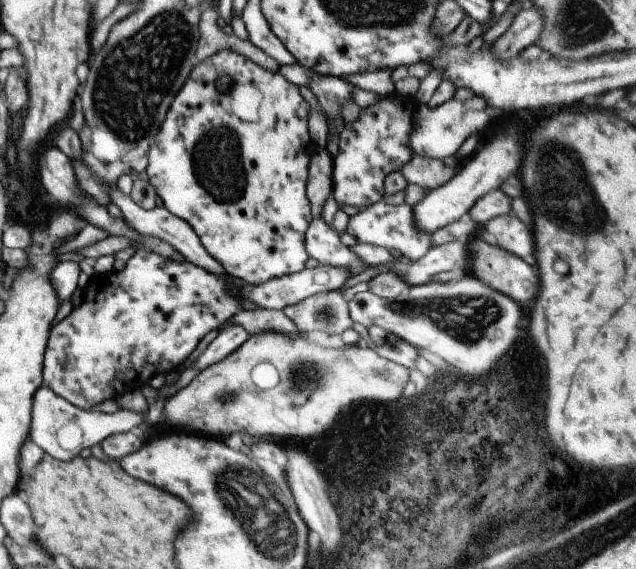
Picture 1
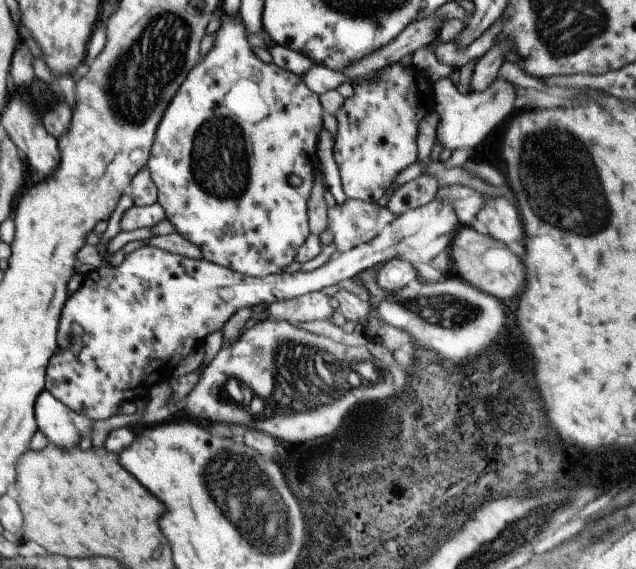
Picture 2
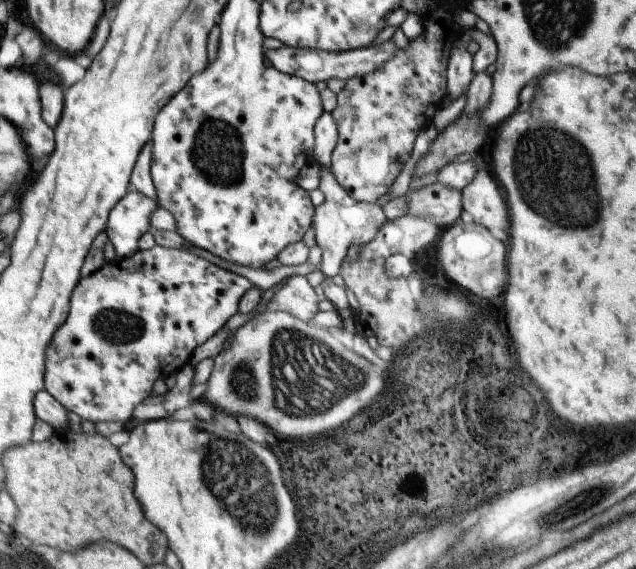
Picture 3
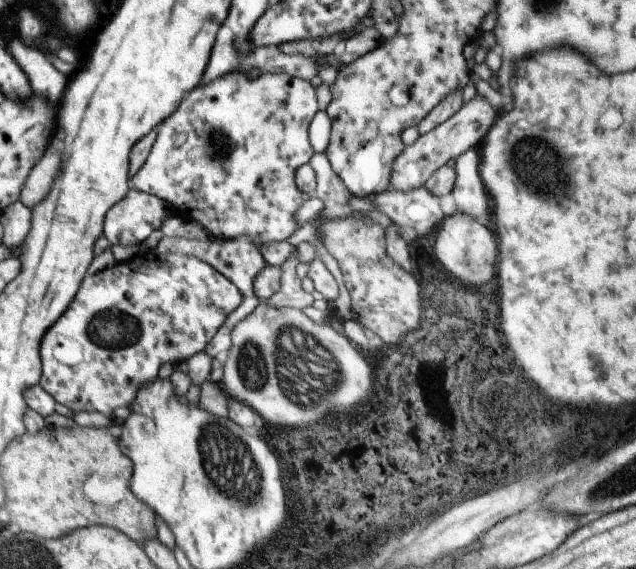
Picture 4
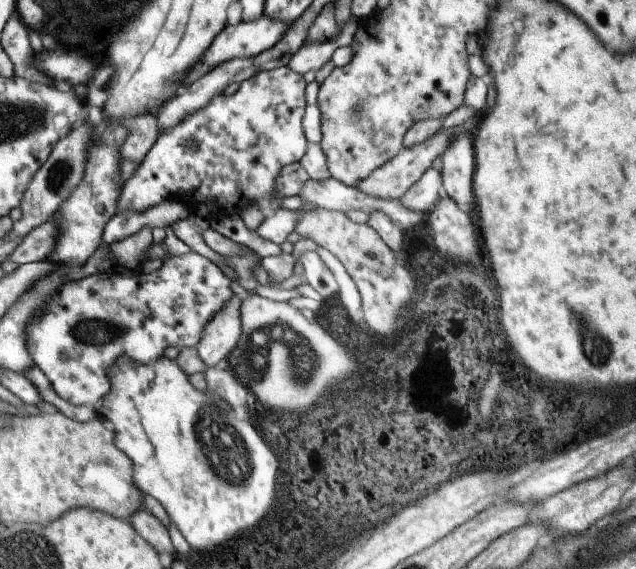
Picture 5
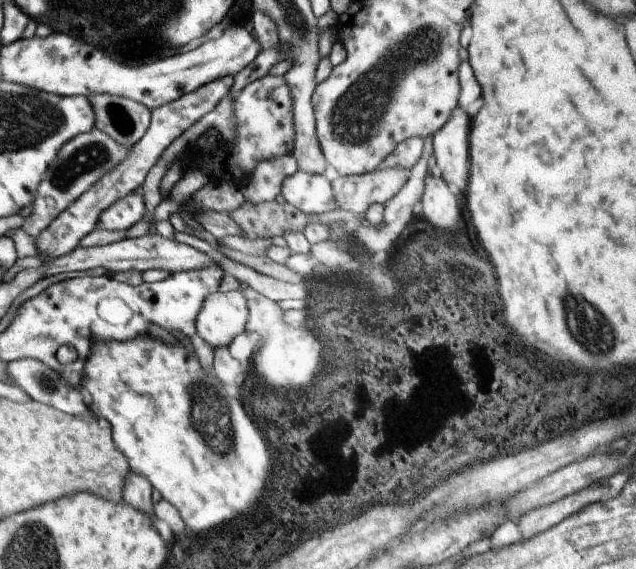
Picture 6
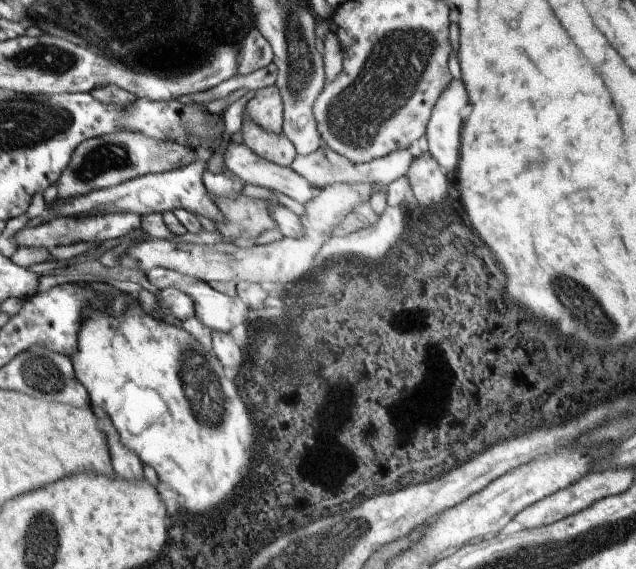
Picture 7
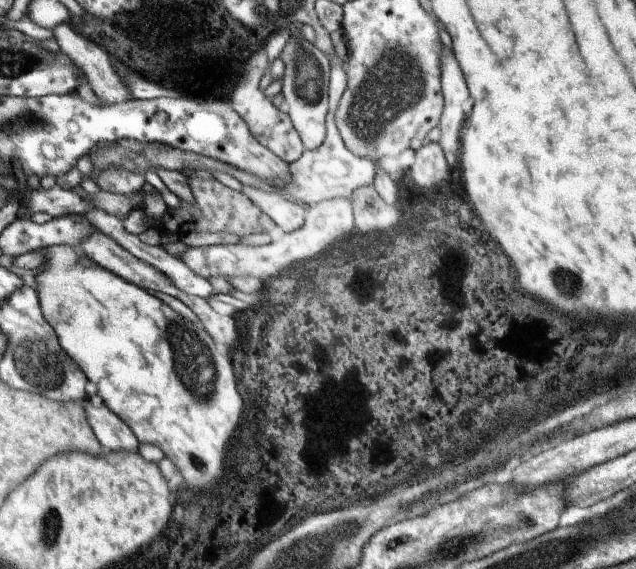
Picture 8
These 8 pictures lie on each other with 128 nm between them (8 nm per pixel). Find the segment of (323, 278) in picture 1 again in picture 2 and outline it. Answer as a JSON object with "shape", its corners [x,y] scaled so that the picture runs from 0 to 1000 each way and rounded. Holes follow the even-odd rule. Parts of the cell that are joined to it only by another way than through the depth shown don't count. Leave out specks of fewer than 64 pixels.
{"shape":[[[682,350],[679,355],[668,359],[667,362],[659,362],[657,366],[649,366],[648,369],[640,369],[635,376],[624,380],[619,390],[613,390],[607,399],[599,402],[599,409],[591,413],[582,425],[564,429],[557,436],[552,436],[549,441],[539,443],[531,453],[519,457],[519,460],[509,462],[506,467],[484,478],[469,476],[467,480],[440,480],[440,482],[425,482],[417,487],[396,487],[377,482],[369,475],[346,467],[344,464],[336,464],[327,460],[327,457],[318,455],[302,455],[292,450],[286,450],[277,445],[267,445],[248,432],[233,432],[228,431],[222,436],[211,439],[208,445],[200,446],[197,455],[192,459],[192,464],[187,466],[171,466],[157,471],[142,471],[142,478],[135,482],[129,503],[107,524],[101,545],[97,545],[97,559],[94,559],[94,569],[91,569],[91,619],[86,619],[82,624],[82,629],[75,634],[75,657],[72,657],[72,675],[71,684],[101,710],[101,714],[108,714],[119,728],[129,728],[135,731],[138,738],[151,742],[151,738],[167,738],[189,728],[189,717],[192,710],[198,708],[201,703],[214,705],[219,699],[233,699],[234,687],[233,684],[244,673],[258,673],[263,671],[269,663],[274,661],[277,654],[277,645],[280,640],[292,631],[299,619],[302,619],[310,608],[318,606],[318,601],[322,598],[324,591],[330,591],[333,583],[340,580],[347,580],[347,576],[362,562],[362,557],[377,545],[377,541],[399,541],[406,534],[415,534],[415,538],[423,538],[437,531],[437,527],[453,527],[453,524],[465,524],[465,520],[478,520],[478,517],[487,517],[487,513],[502,513],[522,503],[522,499],[531,499],[538,492],[550,492],[557,485],[563,485],[569,475],[575,471],[583,471],[590,464],[607,460],[621,452],[629,452],[642,439],[651,434],[667,434],[668,431],[679,425],[690,415],[701,411],[714,411],[717,404],[723,399],[722,387],[717,383],[717,373],[711,369],[711,362],[704,355],[689,355]]]}

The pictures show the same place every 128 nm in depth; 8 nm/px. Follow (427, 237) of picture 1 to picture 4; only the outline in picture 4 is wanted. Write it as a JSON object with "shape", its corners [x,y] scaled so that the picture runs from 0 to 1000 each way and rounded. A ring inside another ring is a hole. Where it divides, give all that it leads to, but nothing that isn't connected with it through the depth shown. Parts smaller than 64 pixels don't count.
{"shape":[[[494,269],[484,288],[487,290],[487,295],[494,297],[494,306],[497,306],[497,330],[494,343],[509,355],[509,369],[498,381],[491,383],[487,390],[481,390],[475,401],[465,404],[465,408],[459,411],[451,424],[462,432],[467,432],[478,424],[494,429],[494,432],[497,432],[497,439],[500,439],[498,450],[503,450],[502,455],[513,464],[513,471],[522,478],[522,485],[525,485],[531,496],[538,496],[535,467],[531,467],[528,453],[519,446],[519,439],[509,432],[509,425],[506,425],[506,418],[503,418],[503,408],[500,408],[500,394],[503,394],[506,387],[531,387],[531,383],[560,383],[575,390],[575,394],[586,394],[585,383],[582,383],[582,380],[575,380],[575,373],[569,373],[569,369],[550,366],[550,336],[541,327],[541,322],[525,302],[525,297],[522,295],[516,278],[513,278],[511,269]]]}

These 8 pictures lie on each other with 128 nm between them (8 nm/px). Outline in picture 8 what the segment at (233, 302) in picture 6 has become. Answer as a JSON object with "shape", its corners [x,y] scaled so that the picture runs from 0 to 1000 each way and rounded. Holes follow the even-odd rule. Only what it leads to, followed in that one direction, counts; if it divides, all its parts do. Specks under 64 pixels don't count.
{"shape":[[[154,366],[134,374],[132,380],[135,380],[142,387],[142,392],[151,397],[162,411],[173,415],[186,431],[190,431],[197,439],[201,439],[203,446],[236,464],[245,476],[258,482],[258,485],[264,485],[264,489],[274,496],[274,503],[283,506],[286,513],[302,517],[302,520],[314,520],[314,524],[321,524],[321,527],[325,529],[333,517],[338,517],[329,490],[322,490],[318,485],[311,485],[308,478],[302,478],[302,475],[296,471],[292,460],[286,460],[283,453],[267,448],[253,432],[239,434],[234,427],[222,425],[219,415],[211,415],[198,408],[198,394],[193,392],[192,385],[170,378],[167,371],[156,369]]]}

